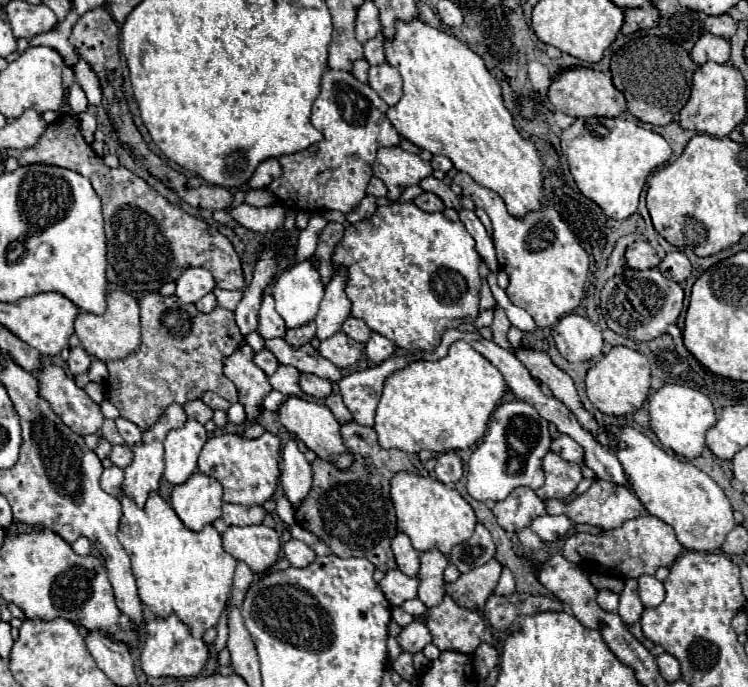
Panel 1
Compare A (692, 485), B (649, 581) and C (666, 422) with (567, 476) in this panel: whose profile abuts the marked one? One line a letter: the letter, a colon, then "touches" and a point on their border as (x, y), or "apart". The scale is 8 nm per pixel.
A: apart
B: apart
C: apart

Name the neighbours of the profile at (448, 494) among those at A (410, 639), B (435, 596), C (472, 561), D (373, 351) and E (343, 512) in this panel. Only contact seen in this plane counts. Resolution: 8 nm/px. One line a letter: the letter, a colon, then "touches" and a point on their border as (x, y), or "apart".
A: apart
B: touches (426, 551)
C: touches (463, 541)
D: apart
E: touches (395, 510)

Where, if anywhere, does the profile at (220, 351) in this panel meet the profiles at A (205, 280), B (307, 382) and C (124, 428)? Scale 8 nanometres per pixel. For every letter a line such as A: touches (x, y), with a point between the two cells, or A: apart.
A: touches (182, 301)
B: apart
C: touches (132, 422)

